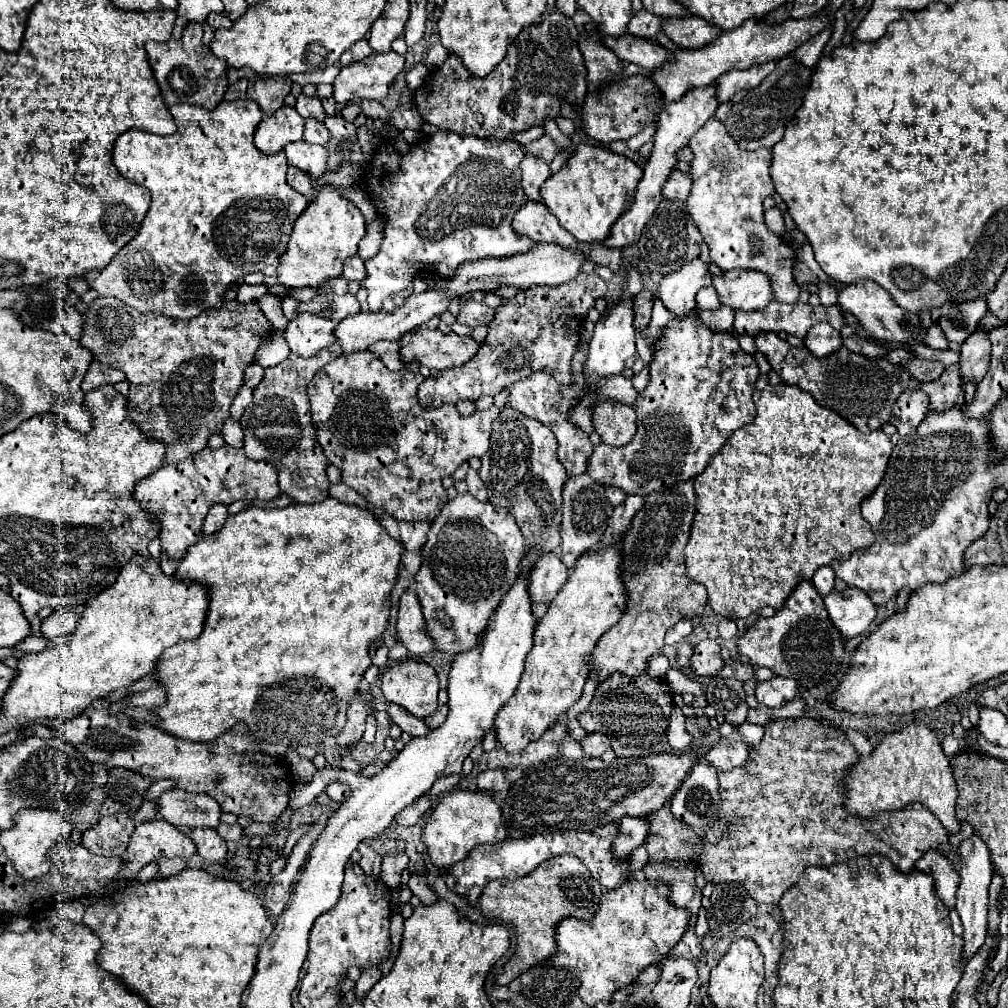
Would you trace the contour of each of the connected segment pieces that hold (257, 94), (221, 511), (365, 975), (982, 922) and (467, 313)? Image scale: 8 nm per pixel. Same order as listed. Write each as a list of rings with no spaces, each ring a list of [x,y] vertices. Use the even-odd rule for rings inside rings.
[[[288,75],[256,77],[256,79],[250,79],[248,97],[254,99],[266,115],[274,115],[274,111],[282,107],[284,97],[290,93],[290,87],[292,87],[292,81]]]
[[[212,505],[206,519],[204,519],[204,533],[210,535],[210,533],[216,533],[218,529],[222,529],[226,517],[228,517],[226,505]]]
[[[382,967],[362,971],[362,977],[356,981],[356,989],[354,989],[356,999],[364,999],[364,995],[368,993],[368,989],[370,989],[370,987],[380,979],[380,977],[382,977]]]
[[[972,835],[970,839],[962,841],[960,845],[960,857],[962,861],[954,865],[954,869],[960,873],[960,887],[956,893],[956,911],[962,919],[964,927],[964,949],[962,949],[962,963],[966,963],[974,953],[984,945],[986,941],[986,917],[988,917],[988,885],[992,879],[992,869],[990,869],[990,853],[986,845],[982,845],[982,839],[978,835]]]
[[[466,299],[466,303],[458,313],[458,323],[468,325],[470,329],[476,329],[478,325],[488,325],[492,319],[494,319],[494,309],[474,299]]]

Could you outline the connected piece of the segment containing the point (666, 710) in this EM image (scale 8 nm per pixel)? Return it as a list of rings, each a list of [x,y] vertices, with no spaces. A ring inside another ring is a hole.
[[[614,673],[614,677],[608,677],[596,687],[594,699],[590,707],[580,713],[578,723],[588,733],[606,733],[616,757],[648,757],[654,753],[670,753],[666,733],[672,707],[672,693],[664,679],[650,679],[648,673],[636,679]]]

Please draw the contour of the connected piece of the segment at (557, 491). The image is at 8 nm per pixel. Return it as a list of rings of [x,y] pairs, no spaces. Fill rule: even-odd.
[[[502,409],[502,417],[494,421],[490,451],[482,457],[480,477],[488,489],[488,501],[504,507],[516,519],[528,547],[538,547],[540,553],[550,553],[560,547],[562,527],[562,487],[566,471],[556,457],[558,443],[550,429],[528,419],[516,409]]]

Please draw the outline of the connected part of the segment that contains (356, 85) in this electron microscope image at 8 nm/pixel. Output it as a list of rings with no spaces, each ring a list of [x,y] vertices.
[[[396,51],[372,53],[364,61],[340,69],[334,81],[332,97],[336,103],[346,103],[350,99],[380,101],[386,97],[388,87],[402,69],[404,57]]]

